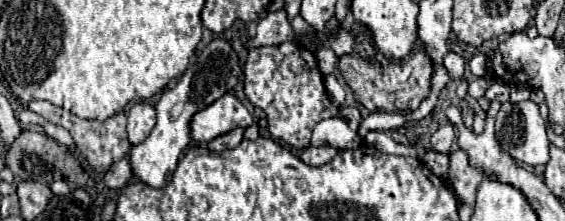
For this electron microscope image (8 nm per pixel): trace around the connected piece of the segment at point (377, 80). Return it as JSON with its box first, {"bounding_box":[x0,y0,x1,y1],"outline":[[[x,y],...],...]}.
{"bounding_box":[339,34,433,112],"outline":[[[361,34],[357,36],[355,54],[339,58],[339,70],[341,70],[343,78],[345,78],[345,82],[349,84],[349,88],[353,90],[357,102],[363,104],[369,112],[403,112],[403,110],[415,110],[421,104],[421,100],[429,96],[433,62],[425,54],[425,50],[417,50],[409,58],[397,60],[397,62],[389,62],[387,66],[383,66],[379,62],[369,64],[365,58],[359,58],[359,54],[361,56],[375,56],[377,54],[377,50],[369,42],[369,38],[361,36]]]}

